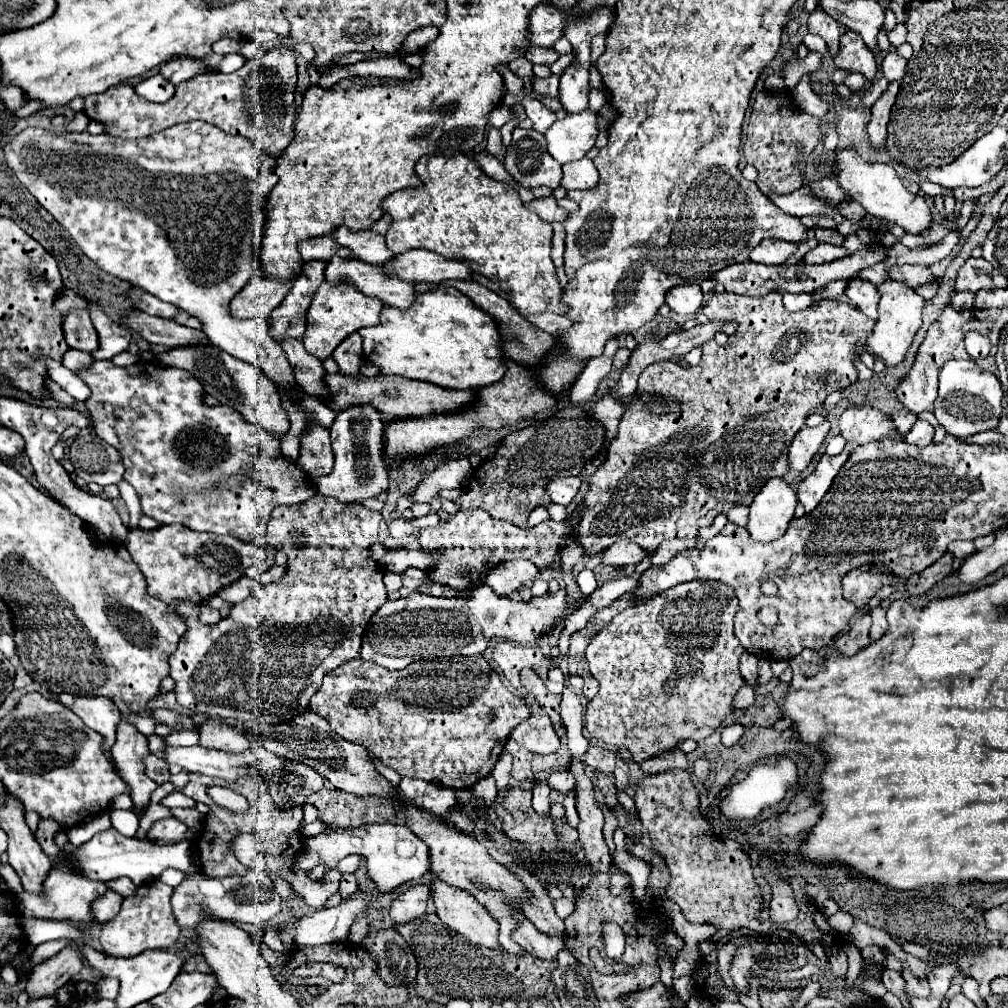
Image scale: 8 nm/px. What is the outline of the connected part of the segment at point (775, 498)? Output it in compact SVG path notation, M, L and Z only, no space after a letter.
M778 477L768 481L750 505L750 519L746 527L750 537L760 543L770 543L782 537L794 517L796 505L796 493L788 487L788 483Z

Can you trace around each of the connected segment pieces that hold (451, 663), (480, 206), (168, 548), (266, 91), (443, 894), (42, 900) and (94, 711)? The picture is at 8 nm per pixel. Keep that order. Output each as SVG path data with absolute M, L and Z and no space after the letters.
M482 655L422 659L402 671L390 671L364 659L348 661L340 669L326 673L322 687L310 699L310 709L324 717L340 737L364 745L380 763L398 775L452 789L470 789L478 779L490 775L510 731L532 715L526 699L510 691Z
M456 153L450 157L422 155L416 163L416 175L422 181L420 187L400 189L386 197L386 201L382 201L382 211L392 217L392 223L386 231L388 249L392 249L396 255L408 249L428 249L444 257L468 261L474 269L478 269L480 275L500 285L510 295L510 303L514 305L514 309L518 309L518 313L526 317L542 311L552 311L556 315L566 315L570 311L562 303L562 287L550 259L552 225L530 213L512 185L488 177L478 161L464 153Z
M160 525L158 529L144 531L130 529L126 549L138 563L148 583L148 595L164 603L192 601L202 605L220 589L232 585L244 575L244 569L266 561L266 549L256 543L242 543L234 537L220 537L214 533L192 531L184 525Z
M270 49L262 58L255 58L254 63L244 63L240 71L234 73L200 73L176 87L176 93L166 103L150 103L144 97L136 95L134 87L130 83L118 83L110 87L106 93L90 95L84 99L84 113L92 121L100 121L106 129L104 133L122 137L122 139L138 139L152 135L156 131L168 129L178 123L200 119L210 125L218 125L228 135L240 135L246 137L260 153L268 157L278 157L286 145L290 145L294 137L294 119L296 119L296 107L294 107L294 91L296 91L296 57L292 49Z
M434 875L430 879L430 893L432 893L434 905L436 905L436 915L440 917L440 921L444 925L448 925L452 931L464 935L472 943L478 943L478 945L484 945L490 949L498 947L498 923L490 917L490 913L486 913L486 909L482 909L482 905L478 905L478 901L474 901L474 897L470 897L470 893L466 893L458 887L452 887Z
M58 857L58 863L52 867L52 871L44 879L44 889L40 895L26 893L26 891L18 895L18 913L22 917L20 923L24 923L26 919L54 919L54 921L74 921L74 923L94 921L92 903L98 897L102 897L104 891L106 891L104 883L78 877L78 873L74 873L74 869L70 869L70 865L66 865L66 861L60 861Z
M76 697L74 709L72 709L90 729L100 733L104 737L104 753L106 759L114 765L114 759L110 755L110 747L116 741L116 727L120 723L120 711L118 707L106 699L106 697Z

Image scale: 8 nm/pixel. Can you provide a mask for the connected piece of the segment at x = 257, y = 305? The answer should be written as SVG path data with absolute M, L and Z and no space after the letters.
M254 275L230 301L230 315L236 319L268 319L270 311L282 303L290 289L292 283L278 283L262 275Z

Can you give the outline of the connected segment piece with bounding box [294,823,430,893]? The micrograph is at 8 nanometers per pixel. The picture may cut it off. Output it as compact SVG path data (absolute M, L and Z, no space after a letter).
M386 823L386 825L364 825L360 829L338 829L338 833L320 833L316 837L306 839L304 849L298 853L294 867L308 871L316 865L334 867L338 859L358 853L366 857L368 863L368 879L380 893L390 893L396 887L418 879L430 871L430 851L424 841L420 841L406 825Z

